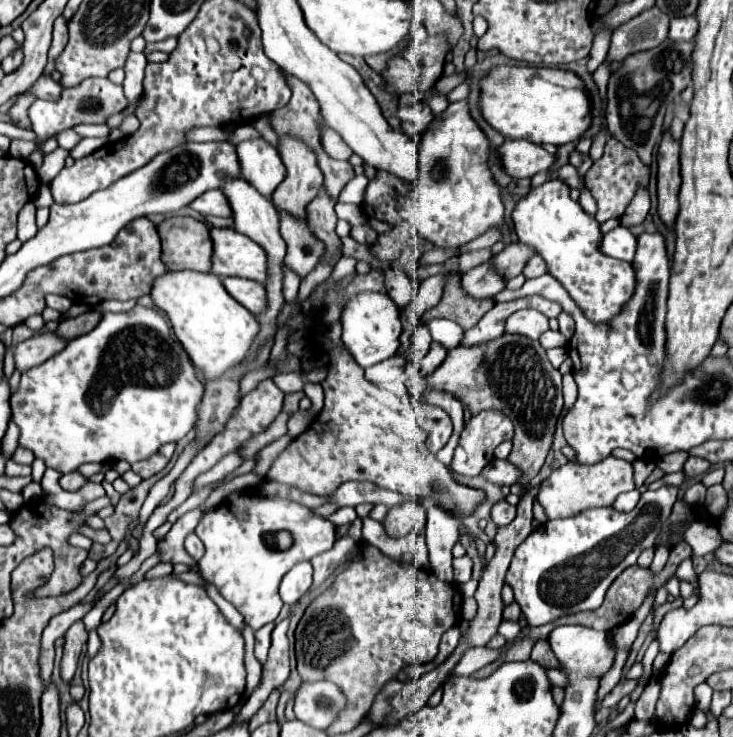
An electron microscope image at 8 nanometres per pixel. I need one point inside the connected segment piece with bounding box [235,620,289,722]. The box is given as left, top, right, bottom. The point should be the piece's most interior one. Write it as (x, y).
(276, 670)

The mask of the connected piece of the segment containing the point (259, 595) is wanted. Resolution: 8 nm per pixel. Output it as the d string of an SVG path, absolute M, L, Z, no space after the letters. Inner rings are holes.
M249 490L229 492L221 504L205 516L201 516L195 534L205 544L205 554L197 562L197 572L205 576L205 582L213 584L217 592L231 602L245 618L245 624L253 630L273 622L283 606L279 598L281 578L299 562L329 550L335 544L335 526L317 516L307 506L301 506L289 498L263 496ZM233 500L239 500L233 506ZM287 530L293 544L281 550L271 544L275 534Z

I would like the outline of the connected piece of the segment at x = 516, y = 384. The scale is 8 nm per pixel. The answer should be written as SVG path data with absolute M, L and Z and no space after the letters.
M503 334L493 342L469 346L457 346L447 352L445 364L441 364L431 376L433 390L447 390L461 398L469 412L481 412L495 408L505 412L515 424L513 450L507 460L521 470L519 484L527 488L539 474L545 456L553 442L557 418L563 408L561 374L547 360L545 348L537 340L529 340L517 334Z

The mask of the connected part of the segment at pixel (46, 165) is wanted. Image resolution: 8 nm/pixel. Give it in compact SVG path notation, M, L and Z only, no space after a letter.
M61 146L49 154L45 154L45 162L41 166L41 182L49 184L65 166L65 158L69 156L69 150L63 150Z

